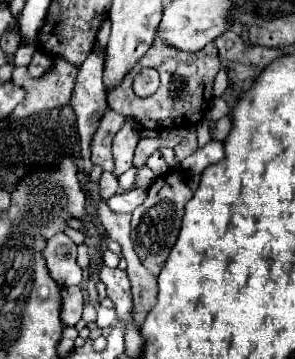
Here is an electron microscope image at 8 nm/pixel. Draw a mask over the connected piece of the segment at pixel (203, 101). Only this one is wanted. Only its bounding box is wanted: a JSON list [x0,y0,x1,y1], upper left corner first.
[107,38,221,130]

